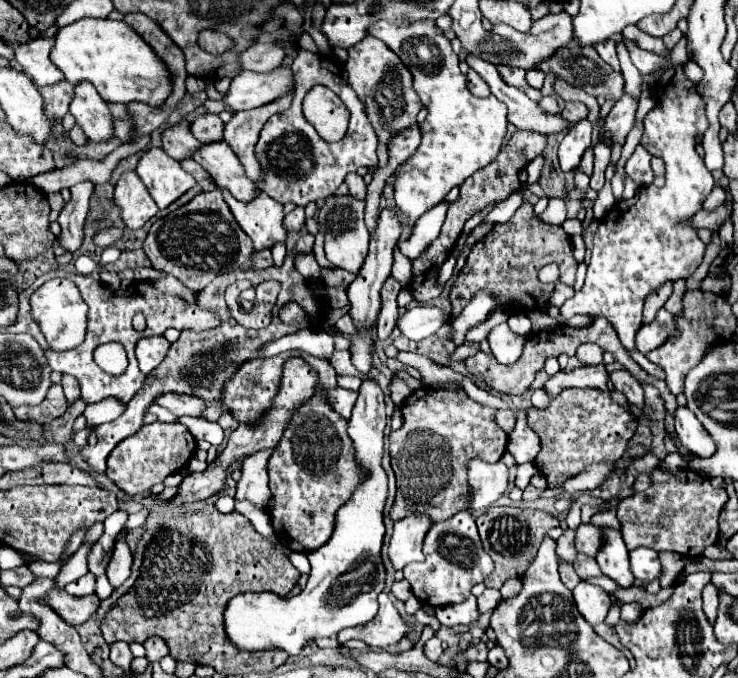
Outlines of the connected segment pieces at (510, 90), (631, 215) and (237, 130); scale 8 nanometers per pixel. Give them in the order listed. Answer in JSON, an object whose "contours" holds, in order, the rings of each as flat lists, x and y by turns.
{"contours":[[[468,55,466,63,488,83,492,95,498,97,508,107,508,121,518,129,536,131,536,133,556,133,572,125,572,123,566,123,560,115,544,113,538,107,538,103,530,101,522,91,506,85,502,77,496,73,496,67,490,65,488,61]],[[674,29,674,31,670,31,670,35,666,35,664,37,664,45,666,45,666,53,664,55,658,55,658,53,654,53,654,51,646,51,646,49,640,49,638,45,628,45,628,53,630,53,630,59,632,59,632,63,636,65,636,69,646,77,646,75,652,75,656,81,654,81,654,91,656,91,656,105,654,105,654,109,650,109,650,113,644,117,644,133,642,133,642,145,652,153,652,155,656,155,656,157,660,157,662,161,664,161,664,165,666,165,666,185,664,187,654,187,654,185,644,185,644,187,640,187,638,191,636,191,636,195,630,199,630,201,624,201,624,203,620,203,622,205,622,211,620,211,620,217,618,217,618,203,612,207,612,211,600,221,600,227,598,227,598,231,596,231,596,235,594,235,594,247,592,247,592,257,590,257,590,265,588,265,588,273,586,273,586,281,584,281,584,285,582,285,582,289,580,291,576,291,576,295,572,297,572,299,568,299,562,307,560,307,560,317,562,319,568,319,568,317,572,317,572,315,576,315,576,313,590,313,590,315,602,315,602,317,606,317,612,325,614,325,614,329,616,329,616,333,618,333,618,337,620,337,620,341,622,341,622,345,632,353,632,351,636,351,636,343,634,343,634,333,636,333,636,329,642,325,642,305,644,305,644,299,646,299,646,295,650,293,650,291,654,291,656,287,660,287,664,281,676,281,676,279,680,279,680,277,690,277,696,269,698,269,698,265,702,263,702,257,704,257,704,249,706,249,706,245,698,239,698,235,696,235,696,229,692,229,690,225,676,225,678,221,684,221,684,219,688,219,688,217,692,217,696,211,700,211,702,209,702,203,706,201,706,197,710,195,710,191,712,191,712,187,714,187,714,179,712,179,712,175,710,175,710,171,706,169,706,165,704,165,704,161,702,161,702,157,696,153,696,139,698,137,702,137,704,133,706,133,706,129,708,129,708,117,706,117,706,103,702,101,702,95,698,93,698,87,692,83,692,81,686,81,686,73,684,73,684,65,680,63,680,65,672,65,670,63,670,55,672,55,672,49,674,49,674,45,680,41,680,37,682,37,682,31,680,29]],[[292,91,286,97,280,97,278,101,272,101,270,105,262,105,248,111,238,111,232,115,232,119,224,125,224,141,232,147,238,161,242,163,246,177,258,179,260,177,260,163,254,155,254,145,258,141,258,135,264,127,264,123,276,115,286,111,292,105]]]}

